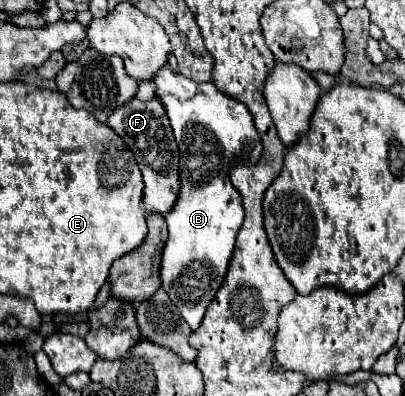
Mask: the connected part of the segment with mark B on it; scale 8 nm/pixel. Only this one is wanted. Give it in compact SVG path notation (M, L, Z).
M169 67L159 71L159 75L155 75L155 83L159 89L157 97L165 103L165 111L171 119L171 127L179 145L179 165L181 165L179 197L173 209L165 213L169 239L161 259L161 287L169 293L171 301L179 307L187 325L191 329L197 329L205 315L207 305L213 301L227 275L227 267L235 247L235 235L243 223L241 195L229 181L229 171L237 163L233 159L239 159L241 163L257 165L257 161L261 159L263 145L261 145L261 135L257 135L259 131L253 125L253 115L249 113L249 109L241 101L221 93L213 83L195 83L183 77L181 73L173 73Z

